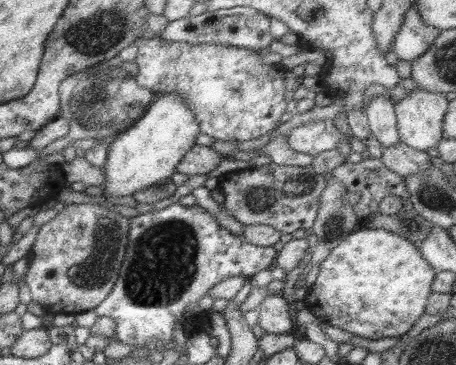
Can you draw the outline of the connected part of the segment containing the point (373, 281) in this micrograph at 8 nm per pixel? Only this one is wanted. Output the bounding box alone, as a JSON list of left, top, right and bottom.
[301,227,437,340]

